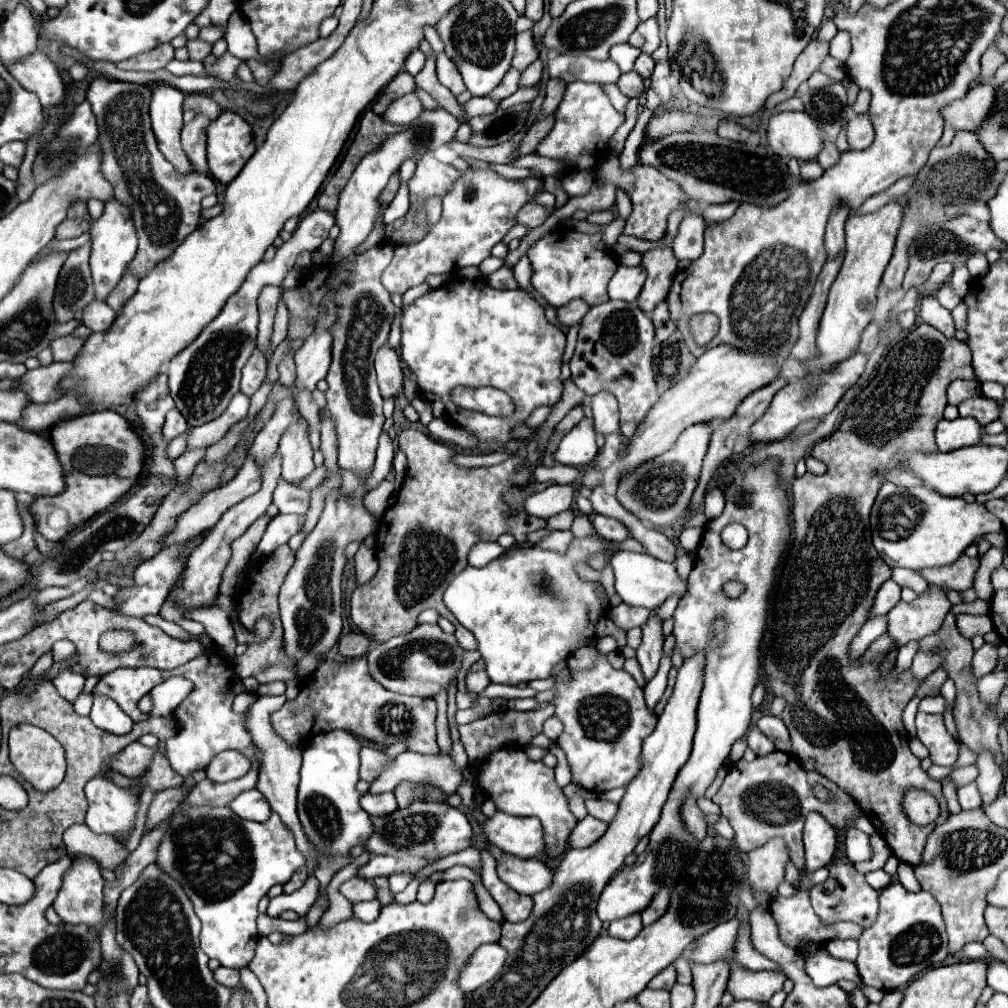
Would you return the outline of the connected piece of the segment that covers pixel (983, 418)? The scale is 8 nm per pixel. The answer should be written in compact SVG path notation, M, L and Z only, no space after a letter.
M977 396L977 398L969 398L959 404L959 416L963 416L963 418L971 416L981 426L987 426L989 422L999 418L999 406L995 400L989 400L985 396Z

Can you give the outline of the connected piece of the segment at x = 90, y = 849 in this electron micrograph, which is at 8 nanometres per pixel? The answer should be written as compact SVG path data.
M73 824L63 834L63 844L69 854L87 854L99 860L103 868L115 870L123 860L127 860L129 850L121 842L115 842L111 836L95 834L85 824Z

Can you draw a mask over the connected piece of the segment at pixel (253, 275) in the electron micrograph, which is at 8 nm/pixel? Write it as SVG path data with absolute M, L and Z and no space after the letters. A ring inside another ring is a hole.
M323 208L313 210L307 214L297 230L293 232L291 240L285 242L275 258L271 262L259 262L243 282L243 286L227 300L221 314L199 334L197 340L193 340L179 356L175 356L169 362L169 388L171 398L175 400L175 406L179 412L183 412L187 424L191 428L201 426L205 422L215 420L221 416L221 412L227 408L235 392L239 392L239 380L241 380L241 368L249 360L251 352L255 350L255 336L257 336L257 296L263 286L267 284L281 284L283 276L291 270L295 264L297 254L305 250L317 250L321 242L329 236L331 226L335 224L335 212L327 212Z

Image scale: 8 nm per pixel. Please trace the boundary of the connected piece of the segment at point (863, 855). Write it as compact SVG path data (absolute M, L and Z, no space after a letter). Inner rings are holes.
M849 828L847 836L845 836L845 844L847 844L847 856L851 862L863 862L871 858L871 844L869 844L869 836L857 828Z

